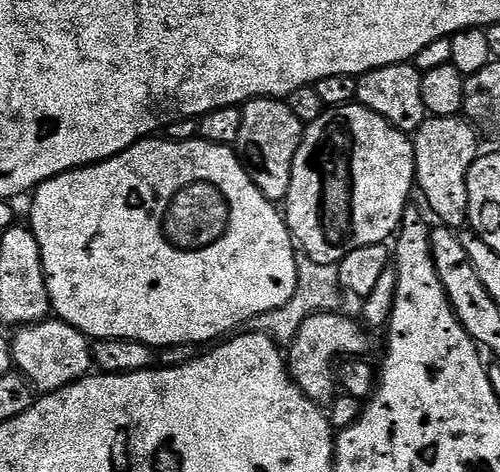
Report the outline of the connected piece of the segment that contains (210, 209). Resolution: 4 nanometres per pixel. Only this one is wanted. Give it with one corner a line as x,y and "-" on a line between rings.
143,139
112,159
100,161
96,165
86,165
82,169
74,169
70,173
61,173
59,177
42,182
33,190
33,197
34,206
30,209
28,228
34,233
36,243
40,247
40,259
44,267
53,316
76,327
88,339
94,341
124,339
139,341
151,347
202,344
205,346
207,343
217,342
233,334
239,327
249,323
253,317
264,315
264,311
284,307
284,303
288,303
288,299
292,299
296,291
298,282
294,258
296,242
290,236
286,218
280,212
279,206
266,198
252,183
252,179
238,159
237,152
229,145
213,145
201,139
192,141

